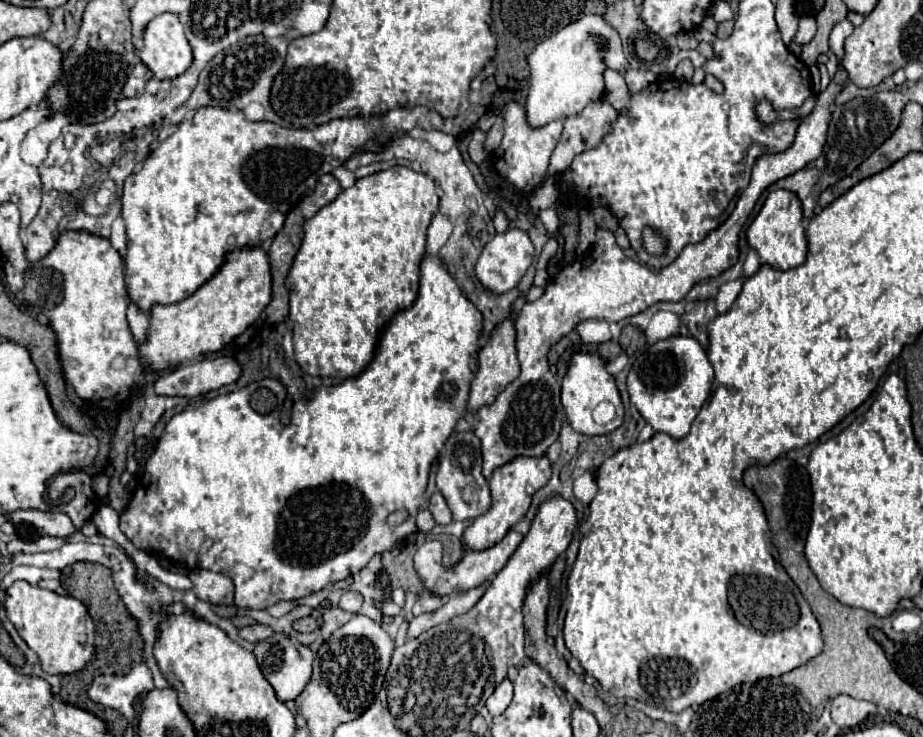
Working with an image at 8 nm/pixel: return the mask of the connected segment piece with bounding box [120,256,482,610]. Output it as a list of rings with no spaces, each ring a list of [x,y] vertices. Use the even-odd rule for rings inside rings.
[[[426,256],[420,266],[420,290],[414,304],[406,310],[400,310],[382,330],[378,348],[374,352],[372,362],[364,368],[362,374],[344,380],[338,386],[318,386],[310,398],[292,402],[290,414],[284,414],[286,388],[274,380],[264,378],[260,382],[252,382],[238,392],[230,392],[224,396],[216,396],[194,410],[182,410],[170,418],[162,436],[158,438],[154,454],[146,462],[144,478],[140,488],[136,490],[132,502],[126,512],[120,514],[120,530],[134,542],[134,546],[144,548],[152,554],[160,554],[164,558],[186,564],[188,568],[214,568],[232,578],[236,586],[236,606],[248,610],[262,610],[278,600],[298,600],[312,592],[322,590],[326,584],[344,580],[356,572],[360,572],[374,554],[382,554],[392,550],[398,540],[416,532],[416,514],[426,498],[426,484],[430,474],[430,464],[442,450],[448,440],[452,428],[456,426],[462,408],[468,400],[470,382],[474,378],[478,352],[474,346],[474,338],[478,340],[482,328],[480,312],[468,302],[464,292],[458,288],[454,278],[446,272],[440,258]],[[394,510],[408,510],[408,520],[400,526],[388,526],[386,516]]]

